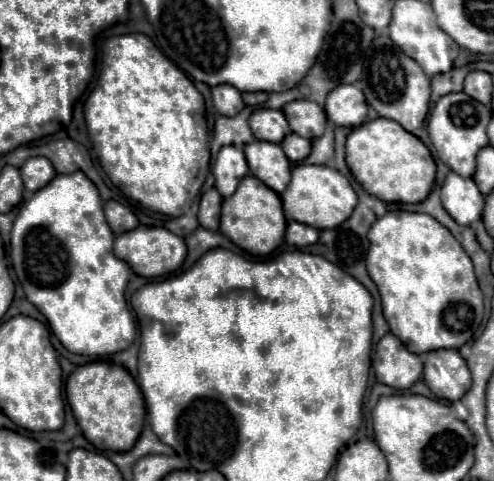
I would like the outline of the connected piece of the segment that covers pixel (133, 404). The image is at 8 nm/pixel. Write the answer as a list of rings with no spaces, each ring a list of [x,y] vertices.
[[[93,361],[77,367],[65,385],[65,395],[83,435],[101,451],[129,451],[145,419],[145,401],[127,369],[111,361]]]

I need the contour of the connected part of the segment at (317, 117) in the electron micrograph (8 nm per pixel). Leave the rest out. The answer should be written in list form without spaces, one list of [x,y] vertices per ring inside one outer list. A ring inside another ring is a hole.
[[[299,99],[299,101],[291,101],[283,107],[283,113],[289,121],[289,127],[293,133],[305,137],[305,139],[317,139],[323,135],[325,131],[325,111],[321,105],[317,105],[315,101],[307,101],[307,99]]]

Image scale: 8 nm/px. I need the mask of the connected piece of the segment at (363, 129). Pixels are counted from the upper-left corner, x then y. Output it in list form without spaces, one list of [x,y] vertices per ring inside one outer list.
[[[377,117],[353,129],[347,137],[345,153],[355,181],[385,203],[417,203],[423,201],[433,187],[435,161],[429,149],[413,133],[401,129],[397,121]]]

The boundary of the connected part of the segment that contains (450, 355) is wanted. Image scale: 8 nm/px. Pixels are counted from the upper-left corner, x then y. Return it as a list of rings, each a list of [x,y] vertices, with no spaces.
[[[439,349],[433,353],[425,353],[423,361],[423,381],[435,397],[459,401],[471,389],[471,373],[459,351]]]

